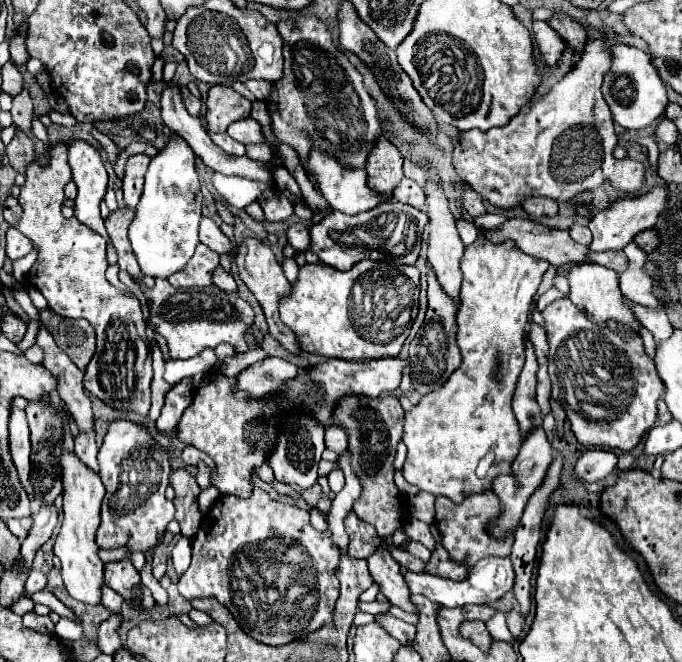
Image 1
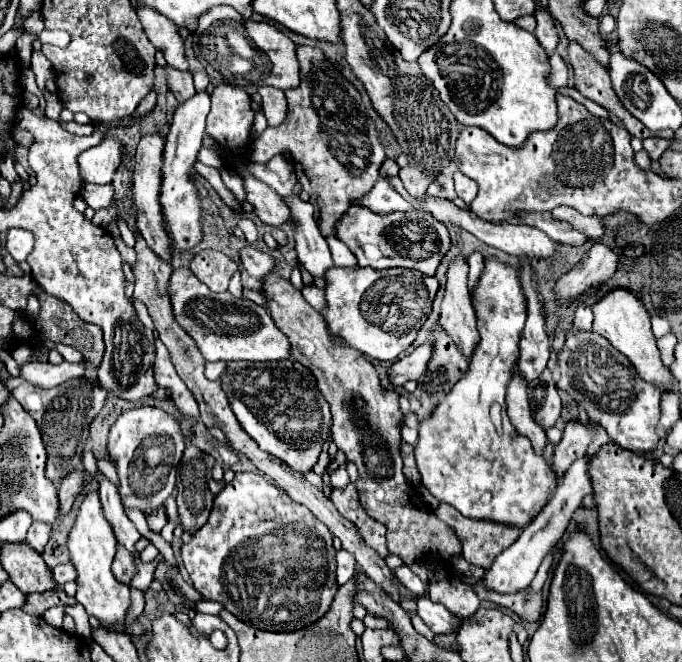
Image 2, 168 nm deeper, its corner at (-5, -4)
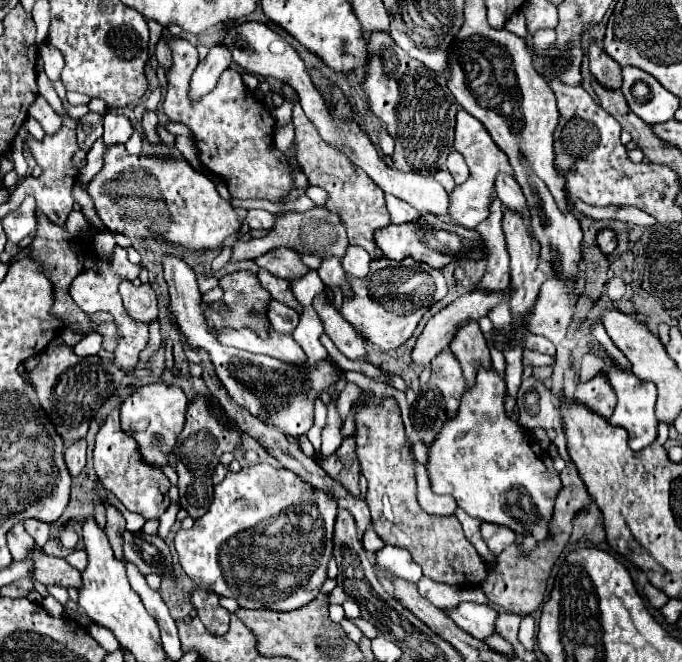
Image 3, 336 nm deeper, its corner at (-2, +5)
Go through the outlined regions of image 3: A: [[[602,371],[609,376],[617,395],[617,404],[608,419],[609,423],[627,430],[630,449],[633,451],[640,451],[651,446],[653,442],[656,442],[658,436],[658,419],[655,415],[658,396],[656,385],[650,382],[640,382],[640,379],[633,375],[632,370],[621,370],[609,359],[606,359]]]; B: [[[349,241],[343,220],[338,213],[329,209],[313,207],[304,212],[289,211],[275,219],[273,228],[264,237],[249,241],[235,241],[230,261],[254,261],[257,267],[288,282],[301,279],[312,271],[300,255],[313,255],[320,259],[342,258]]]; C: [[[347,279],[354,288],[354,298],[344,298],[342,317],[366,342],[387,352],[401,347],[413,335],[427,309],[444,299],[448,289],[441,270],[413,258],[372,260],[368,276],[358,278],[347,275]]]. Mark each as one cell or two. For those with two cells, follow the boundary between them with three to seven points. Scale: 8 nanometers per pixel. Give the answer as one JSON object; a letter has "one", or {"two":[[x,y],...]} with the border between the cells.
{"A":"one","B":{"two":[[300,254],[293,249],[279,246],[276,249],[268,250],[253,260]]},"C":"one"}

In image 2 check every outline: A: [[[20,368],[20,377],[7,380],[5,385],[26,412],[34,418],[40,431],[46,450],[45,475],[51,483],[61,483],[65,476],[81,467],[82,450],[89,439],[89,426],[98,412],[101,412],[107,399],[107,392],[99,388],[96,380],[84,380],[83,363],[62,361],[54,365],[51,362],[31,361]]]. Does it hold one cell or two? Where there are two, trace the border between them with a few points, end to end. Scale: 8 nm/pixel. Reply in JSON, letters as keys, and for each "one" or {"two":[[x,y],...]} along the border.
{"A":{"two":[[19,377],[42,388],[56,387],[69,379],[82,377]]}}

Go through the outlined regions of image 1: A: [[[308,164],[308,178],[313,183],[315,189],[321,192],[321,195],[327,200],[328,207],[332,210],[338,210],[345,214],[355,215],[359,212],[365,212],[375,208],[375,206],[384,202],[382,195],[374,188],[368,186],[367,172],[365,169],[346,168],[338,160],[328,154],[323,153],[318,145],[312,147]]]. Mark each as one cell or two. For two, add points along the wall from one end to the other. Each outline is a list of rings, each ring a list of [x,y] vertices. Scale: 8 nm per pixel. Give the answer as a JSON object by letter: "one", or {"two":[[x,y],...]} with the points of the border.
{"A":"one"}

